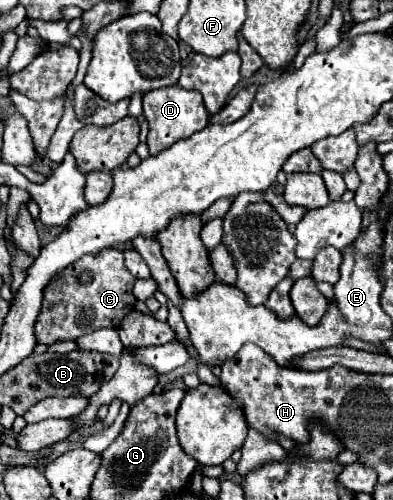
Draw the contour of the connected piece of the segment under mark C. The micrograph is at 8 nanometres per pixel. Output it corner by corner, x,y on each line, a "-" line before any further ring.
104,250
100,258
80,258
76,266
56,274
52,286
44,290
44,306
36,320
36,340
50,346
58,340
76,340
102,326
118,328
124,316
134,310
134,282
136,278
124,266
120,250

